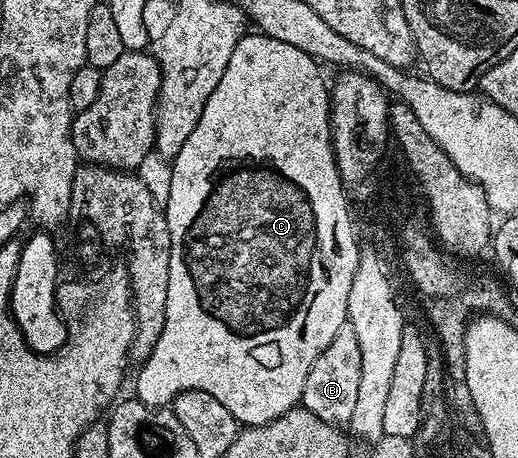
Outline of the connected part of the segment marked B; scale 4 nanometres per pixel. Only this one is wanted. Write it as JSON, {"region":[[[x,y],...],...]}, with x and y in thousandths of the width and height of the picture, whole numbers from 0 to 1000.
{"region":[[[676,707],[660,712],[643,734],[635,760],[604,786],[604,803],[597,803],[597,821],[589,821],[583,893],[604,900],[629,921],[649,926],[676,924],[681,891],[689,882],[689,845],[697,832],[697,758],[689,751],[689,725],[681,725]]]}

